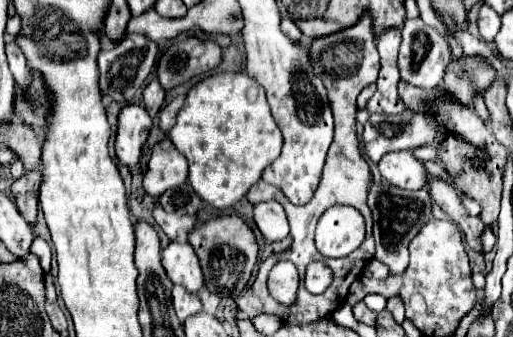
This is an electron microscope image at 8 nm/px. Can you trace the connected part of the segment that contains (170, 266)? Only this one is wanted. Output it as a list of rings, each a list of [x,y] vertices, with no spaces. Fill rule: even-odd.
[[[171,241],[163,249],[163,267],[167,271],[167,277],[175,285],[183,285],[187,291],[197,293],[203,287],[203,273],[199,259],[193,251],[193,247],[185,241]]]

